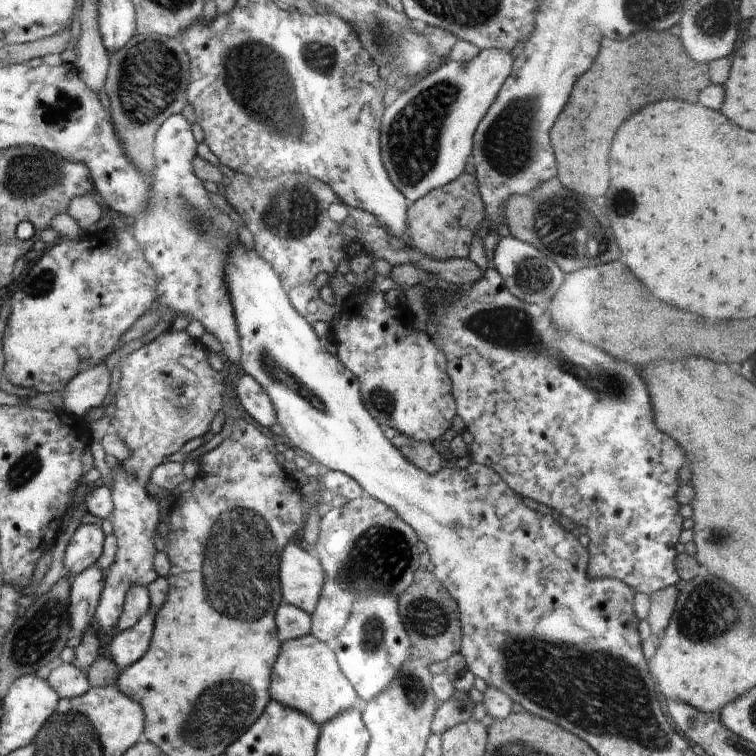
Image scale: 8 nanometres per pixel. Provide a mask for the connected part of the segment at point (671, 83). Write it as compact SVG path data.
M644 30L642 34L632 34L624 42L614 42L610 38L604 38L591 69L578 77L566 106L550 130L559 181L568 190L588 194L588 198L596 198L596 194L604 194L610 186L610 176L600 164L608 164L608 148L618 126L626 122L628 116L638 112L644 104L650 104L652 98L684 98L684 102L698 102L700 90L710 84L707 79L708 70L709 63L701 63L690 58L681 38L669 32L648 34L648 30Z

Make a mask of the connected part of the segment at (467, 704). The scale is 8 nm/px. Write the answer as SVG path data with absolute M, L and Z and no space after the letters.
M454 689L452 696L439 703L431 722L431 732L441 735L445 730L460 723L476 722L474 707L477 703L470 699L469 692Z

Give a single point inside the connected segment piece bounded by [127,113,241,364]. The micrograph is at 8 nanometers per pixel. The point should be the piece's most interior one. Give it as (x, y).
(184, 237)

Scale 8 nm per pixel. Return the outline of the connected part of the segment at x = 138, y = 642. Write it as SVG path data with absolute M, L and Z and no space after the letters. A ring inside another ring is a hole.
M148 609L137 621L134 626L131 626L128 630L117 633L112 636L109 641L111 659L116 663L118 672L128 668L131 664L138 662L144 653L148 650L151 636L154 630L155 613L152 609Z

